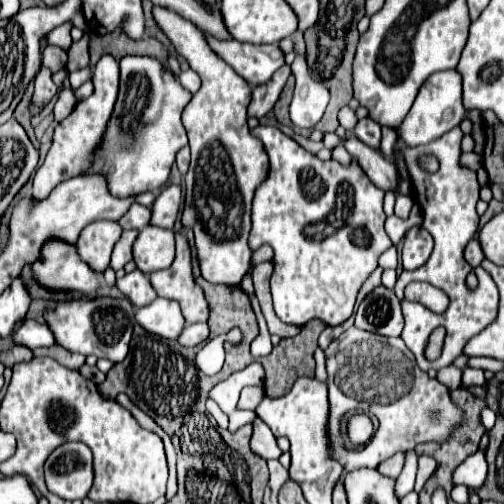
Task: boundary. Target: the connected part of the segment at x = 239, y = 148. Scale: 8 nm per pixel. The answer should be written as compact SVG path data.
M161 6L153 8L159 28L169 36L175 50L201 76L203 84L183 110L183 126L189 136L191 164L185 174L185 202L181 224L195 234L195 254L201 274L213 284L241 284L251 268L249 232L251 200L255 188L267 178L269 158L259 138L247 126L251 86L221 60L189 20Z

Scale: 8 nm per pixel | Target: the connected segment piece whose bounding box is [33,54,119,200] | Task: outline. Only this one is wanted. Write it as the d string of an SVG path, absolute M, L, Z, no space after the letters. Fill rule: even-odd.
M101 56L97 66L93 68L93 94L79 102L75 106L75 110L63 120L57 124L55 128L55 134L53 134L53 146L49 148L41 168L35 172L35 178L33 178L33 196L37 200L45 198L61 180L67 180L71 176L79 176L83 170L89 168L91 164L91 154L93 150L97 148L103 132L105 132L105 126L111 118L111 112L113 112L113 104L117 100L117 90L119 90L119 64L113 56Z

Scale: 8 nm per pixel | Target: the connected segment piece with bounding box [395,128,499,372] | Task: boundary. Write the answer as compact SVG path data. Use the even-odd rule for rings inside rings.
M453 128L451 132L445 132L439 140L433 140L431 144L425 144L425 146L419 146L419 148L405 148L405 162L409 166L409 174L411 174L411 180L413 180L415 202L423 210L423 228L433 236L435 248L431 252L429 260L421 268L417 268L413 272L401 272L401 276L395 284L395 294L401 302L401 312L403 312L403 318L405 318L405 328L401 332L401 338L407 344L407 348L415 354L419 368L425 370L425 372L429 368L439 370L439 368L449 366L463 352L463 346L467 344L467 340L471 336L479 334L491 320L495 320L497 306L499 306L497 286L491 280L491 276L487 272L483 272L483 268L477 268L477 278L479 278L477 290L469 292L467 286L465 286L467 274L475 272L475 268L465 262L463 250L465 250L465 244L475 236L475 232L479 228L479 216L475 212L475 204L479 200L479 184L477 184L475 172L467 170L459 164L461 138L463 138L463 132L459 128ZM429 154L439 160L439 170L435 174L431 174L431 172L427 172L419 166L419 158L429 156ZM413 280L429 282L429 284L441 288L451 300L447 312L439 316L439 314L427 310L419 302L405 300L403 290ZM437 326L447 328L447 338L445 338L441 356L437 360L427 360L425 358L425 344L429 340L429 334Z

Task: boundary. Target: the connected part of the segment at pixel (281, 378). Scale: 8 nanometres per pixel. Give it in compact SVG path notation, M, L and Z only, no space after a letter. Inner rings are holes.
M311 320L301 326L301 332L295 338L285 338L273 348L271 356L261 358L265 368L265 392L271 396L283 396L299 376L313 376L313 352L317 350L317 338L323 328L325 324L321 320Z

